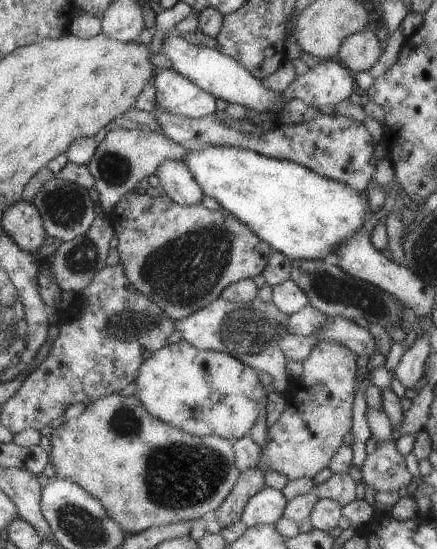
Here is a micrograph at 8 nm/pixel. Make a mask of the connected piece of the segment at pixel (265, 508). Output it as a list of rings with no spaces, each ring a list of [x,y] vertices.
[[[265,485],[245,505],[241,520],[248,526],[276,524],[284,514],[288,498],[283,491]]]

